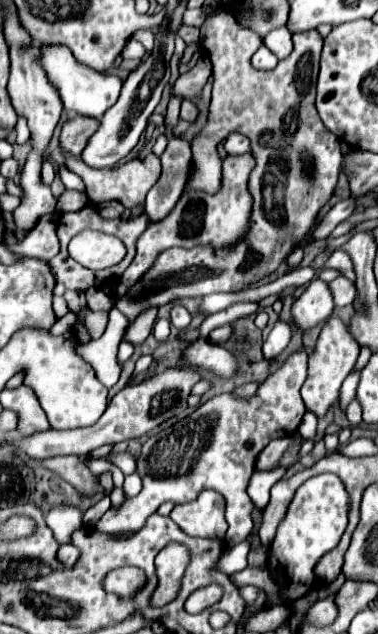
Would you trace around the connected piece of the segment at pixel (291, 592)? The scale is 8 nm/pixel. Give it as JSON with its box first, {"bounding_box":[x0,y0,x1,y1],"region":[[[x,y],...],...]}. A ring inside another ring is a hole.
{"bounding_box":[267,473,349,611],"region":[[[323,473],[311,477],[297,489],[293,501],[289,503],[287,515],[277,527],[277,535],[271,543],[267,561],[267,571],[277,581],[283,607],[287,607],[289,611],[293,609],[293,603],[297,599],[305,597],[317,587],[315,565],[325,553],[333,551],[339,545],[341,535],[347,529],[347,515],[349,515],[349,493],[337,475]]]}

